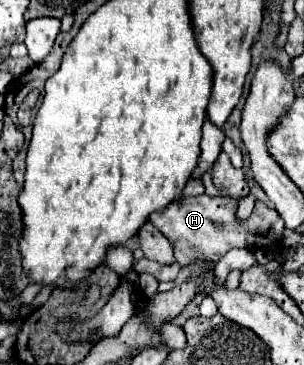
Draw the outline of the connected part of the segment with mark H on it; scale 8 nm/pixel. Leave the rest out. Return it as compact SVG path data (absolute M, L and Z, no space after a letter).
M204 193L198 197L176 199L164 211L156 211L148 219L170 239L180 267L192 263L192 259L196 257L206 257L216 263L234 247L254 247L268 251L276 251L282 247L282 233L286 227L276 209L266 207L262 201L256 201L256 207L246 221L236 221L234 213L236 201L232 197L210 197Z

